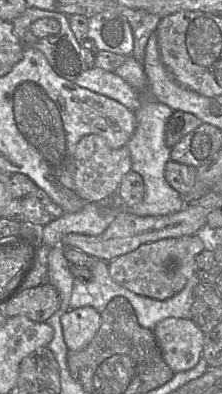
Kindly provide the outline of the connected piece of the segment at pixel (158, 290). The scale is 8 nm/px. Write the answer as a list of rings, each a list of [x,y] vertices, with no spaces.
[[[198,234],[167,238],[140,245],[137,249],[116,257],[108,263],[111,278],[130,291],[157,300],[180,292],[195,274],[196,256],[205,248]]]

